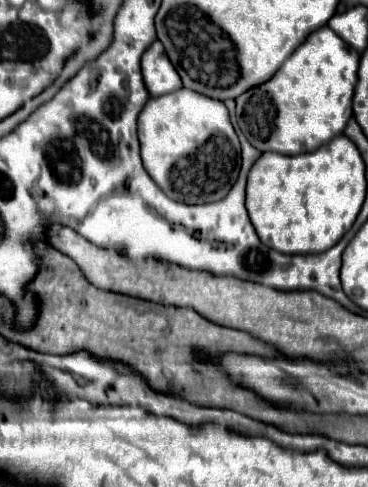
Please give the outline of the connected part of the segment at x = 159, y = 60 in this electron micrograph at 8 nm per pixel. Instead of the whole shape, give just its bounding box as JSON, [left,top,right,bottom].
[142,40,182,96]

